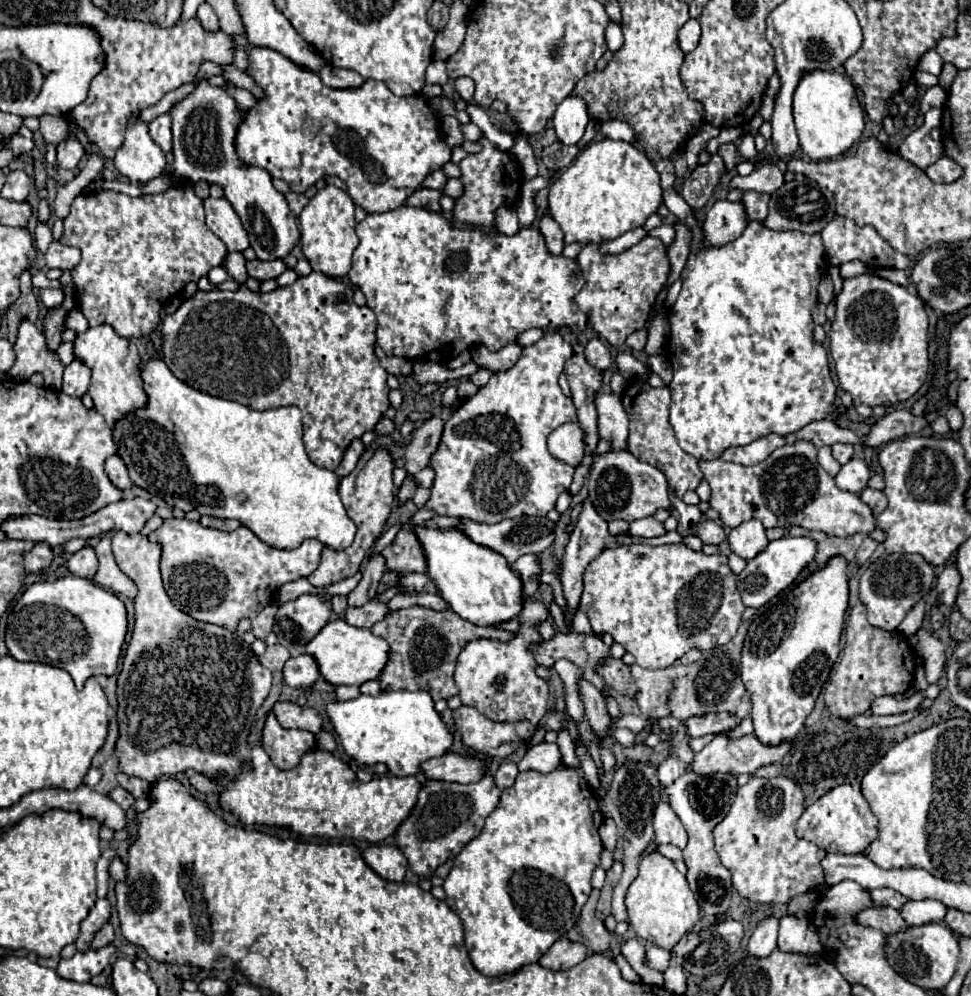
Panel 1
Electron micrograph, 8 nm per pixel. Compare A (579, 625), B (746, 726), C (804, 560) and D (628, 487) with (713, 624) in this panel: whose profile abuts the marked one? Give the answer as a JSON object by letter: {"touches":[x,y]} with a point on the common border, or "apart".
{"A":{"touches":[588,620]},"B":"apart","C":{"touches":[738,592]},"D":"apart"}

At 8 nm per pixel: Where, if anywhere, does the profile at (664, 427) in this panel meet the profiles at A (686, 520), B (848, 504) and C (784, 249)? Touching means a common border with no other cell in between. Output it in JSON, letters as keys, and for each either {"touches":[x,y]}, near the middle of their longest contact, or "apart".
{"A":{"touches":[674,492]},"B":{"touches":[700,469]},"C":{"touches":[674,429]}}

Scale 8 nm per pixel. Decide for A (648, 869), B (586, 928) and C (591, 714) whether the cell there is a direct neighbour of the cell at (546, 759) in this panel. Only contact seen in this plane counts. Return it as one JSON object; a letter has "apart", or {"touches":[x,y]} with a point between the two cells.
{"A":"apart","B":"apart","C":"apart"}

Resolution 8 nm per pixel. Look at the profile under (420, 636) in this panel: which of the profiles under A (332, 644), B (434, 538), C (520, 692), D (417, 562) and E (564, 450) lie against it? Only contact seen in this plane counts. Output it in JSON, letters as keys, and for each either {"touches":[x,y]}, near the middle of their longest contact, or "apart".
{"A":{"touches":[388,649]},"B":{"touches":[467,619]},"C":{"touches":[465,645]},"D":"apart","E":"apart"}

